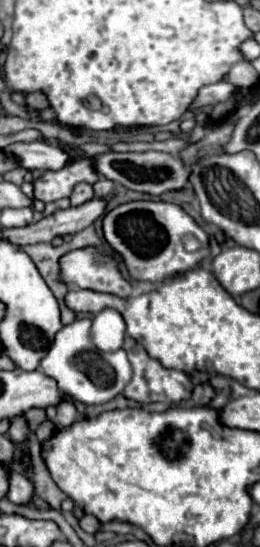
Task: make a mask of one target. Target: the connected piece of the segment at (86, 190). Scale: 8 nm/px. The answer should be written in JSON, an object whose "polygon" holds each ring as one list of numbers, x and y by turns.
{"polygon":[[78,184,78,186,74,188,72,196,70,196,70,204,72,204,72,206,80,206,80,204,92,200,92,198,94,198,92,186,90,186,90,184]]}

